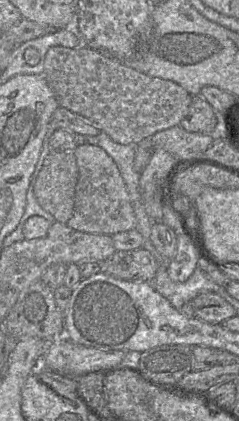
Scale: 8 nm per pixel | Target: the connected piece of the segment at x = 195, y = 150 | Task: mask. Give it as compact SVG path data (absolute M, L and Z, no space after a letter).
M180 124L151 136L153 147L166 150L176 158L175 161L203 155L213 139L214 134L188 132Z

